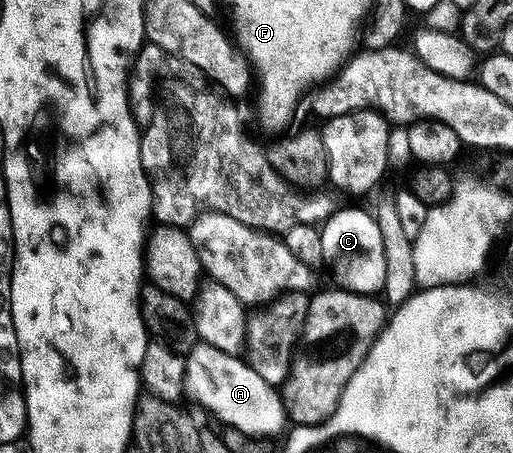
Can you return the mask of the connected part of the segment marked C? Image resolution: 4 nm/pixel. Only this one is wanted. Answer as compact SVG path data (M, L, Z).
M337 207L320 228L322 254L326 268L332 271L337 285L346 292L376 294L384 286L384 252L378 246L376 217L360 208Z

